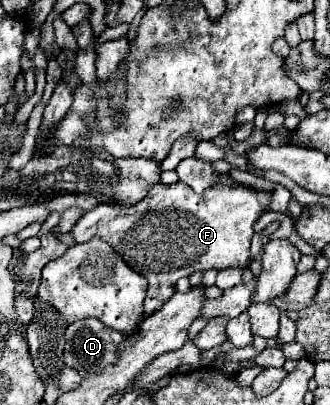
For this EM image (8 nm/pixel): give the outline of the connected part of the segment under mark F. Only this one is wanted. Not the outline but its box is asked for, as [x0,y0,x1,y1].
[72,181,272,319]

